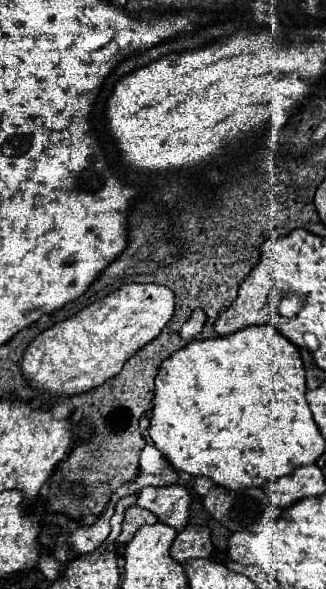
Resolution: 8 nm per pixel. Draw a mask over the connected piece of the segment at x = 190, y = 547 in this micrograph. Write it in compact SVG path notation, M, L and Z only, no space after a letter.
M187 526L181 530L171 546L171 556L177 562L187 562L193 558L209 558L213 552L211 532L207 526Z

